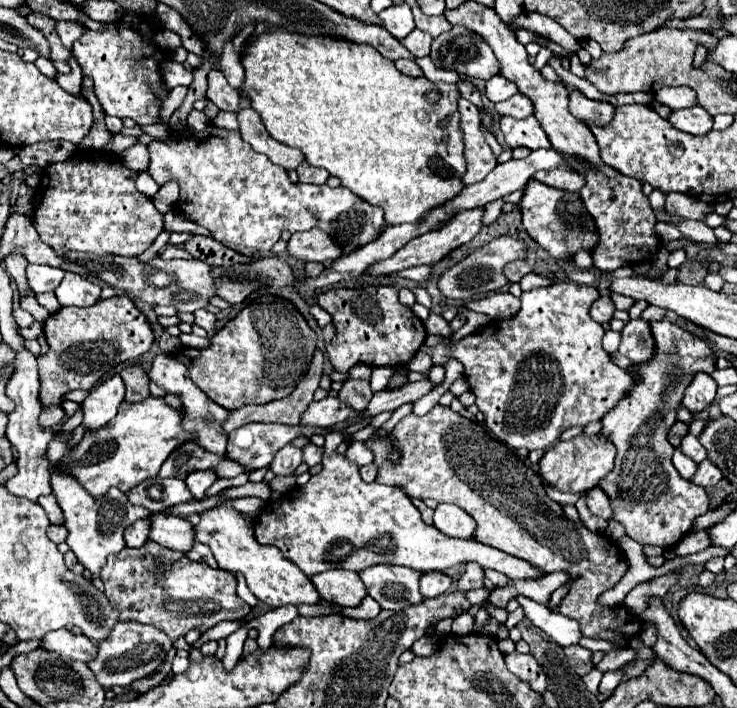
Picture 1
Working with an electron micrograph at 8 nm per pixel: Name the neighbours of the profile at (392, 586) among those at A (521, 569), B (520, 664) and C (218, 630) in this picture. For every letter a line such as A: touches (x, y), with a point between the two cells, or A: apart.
A: touches (392, 564)
B: apart
C: apart

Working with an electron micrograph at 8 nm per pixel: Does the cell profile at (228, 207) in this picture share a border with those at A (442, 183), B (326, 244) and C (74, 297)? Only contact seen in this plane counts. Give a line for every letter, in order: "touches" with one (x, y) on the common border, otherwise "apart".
A: touches (365, 201)
B: touches (324, 233)
C: apart

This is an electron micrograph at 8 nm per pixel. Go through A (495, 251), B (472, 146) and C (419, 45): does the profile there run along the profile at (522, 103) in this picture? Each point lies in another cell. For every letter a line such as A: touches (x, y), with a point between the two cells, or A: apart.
A: apart
B: apart
C: apart

